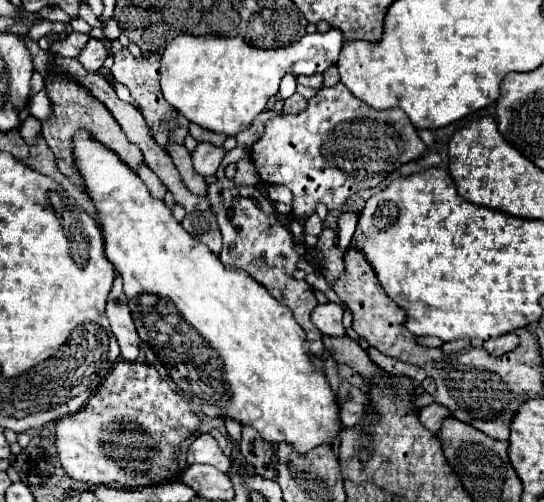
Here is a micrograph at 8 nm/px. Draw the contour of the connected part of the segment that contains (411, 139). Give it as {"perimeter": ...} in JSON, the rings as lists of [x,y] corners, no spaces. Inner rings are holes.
{"perimeter":[[[337,84],[331,88],[321,88],[317,96],[313,96],[307,108],[295,116],[275,116],[265,122],[265,130],[259,140],[251,146],[251,160],[263,182],[267,184],[283,184],[293,194],[293,214],[311,216],[315,212],[315,204],[323,202],[329,210],[341,210],[345,200],[365,188],[377,186],[383,178],[387,178],[393,170],[403,164],[421,158],[425,152],[425,144],[417,136],[415,126],[409,116],[401,108],[391,110],[375,110],[355,98],[345,84]]]}

